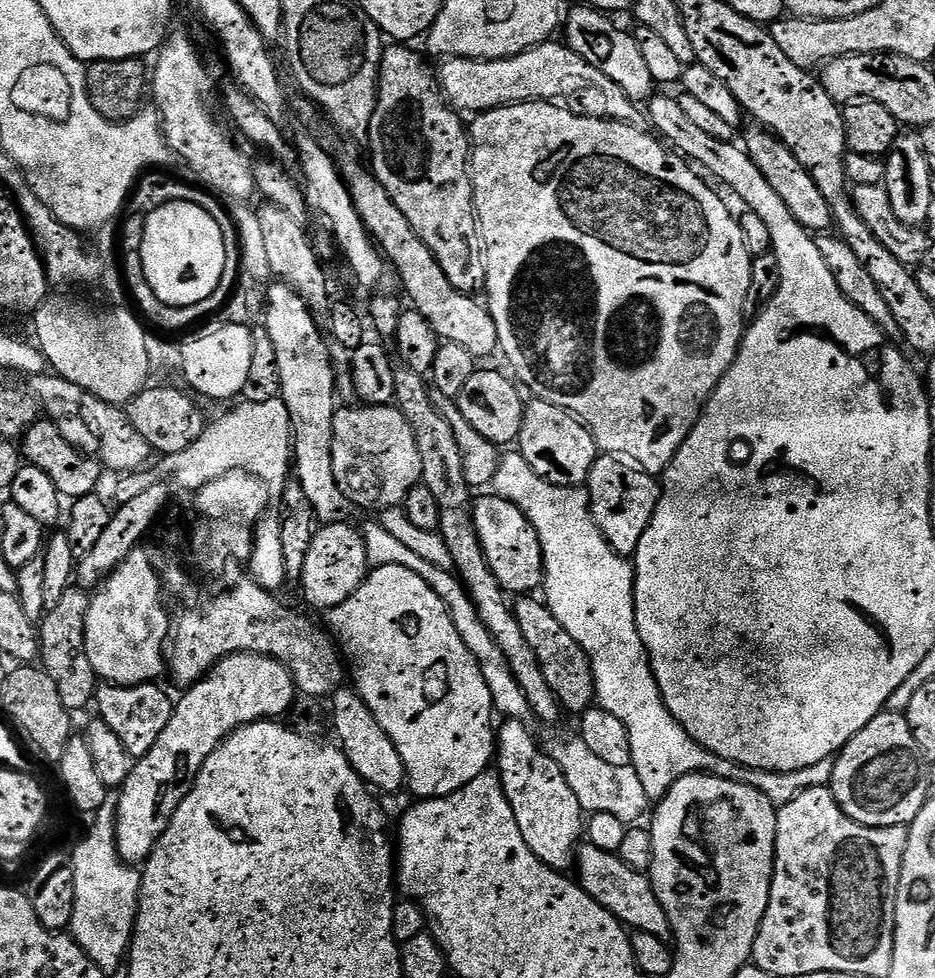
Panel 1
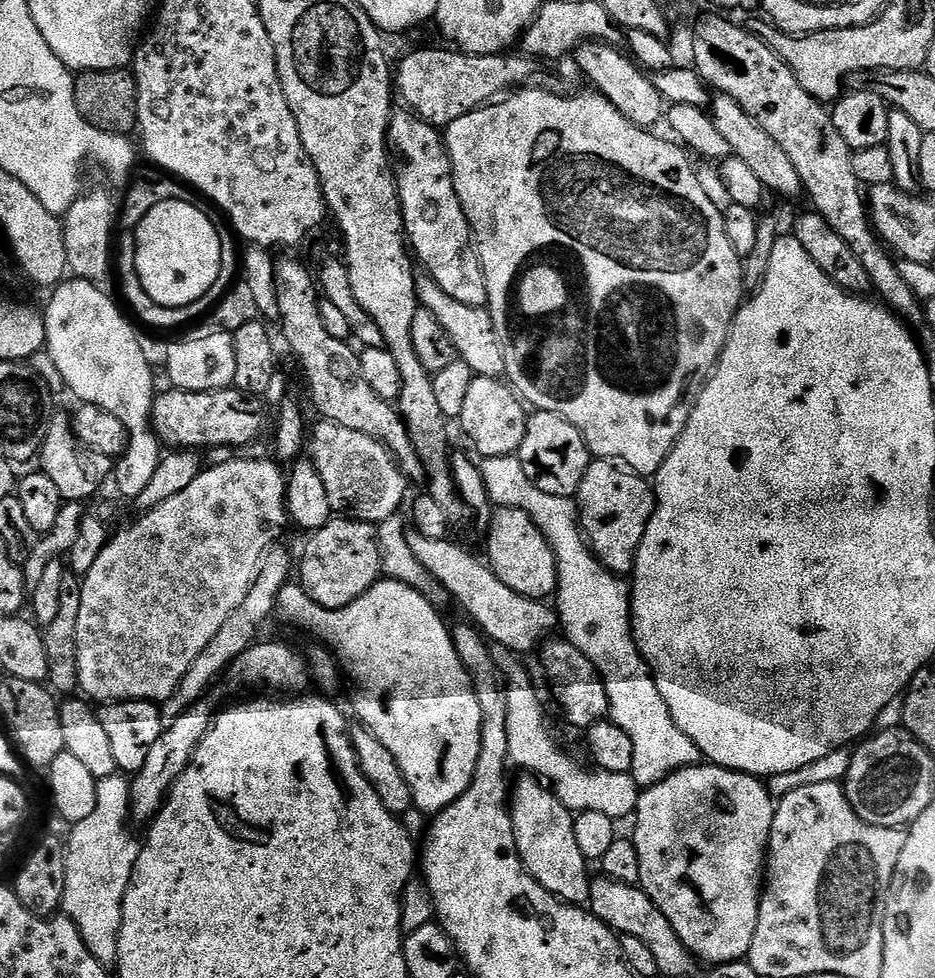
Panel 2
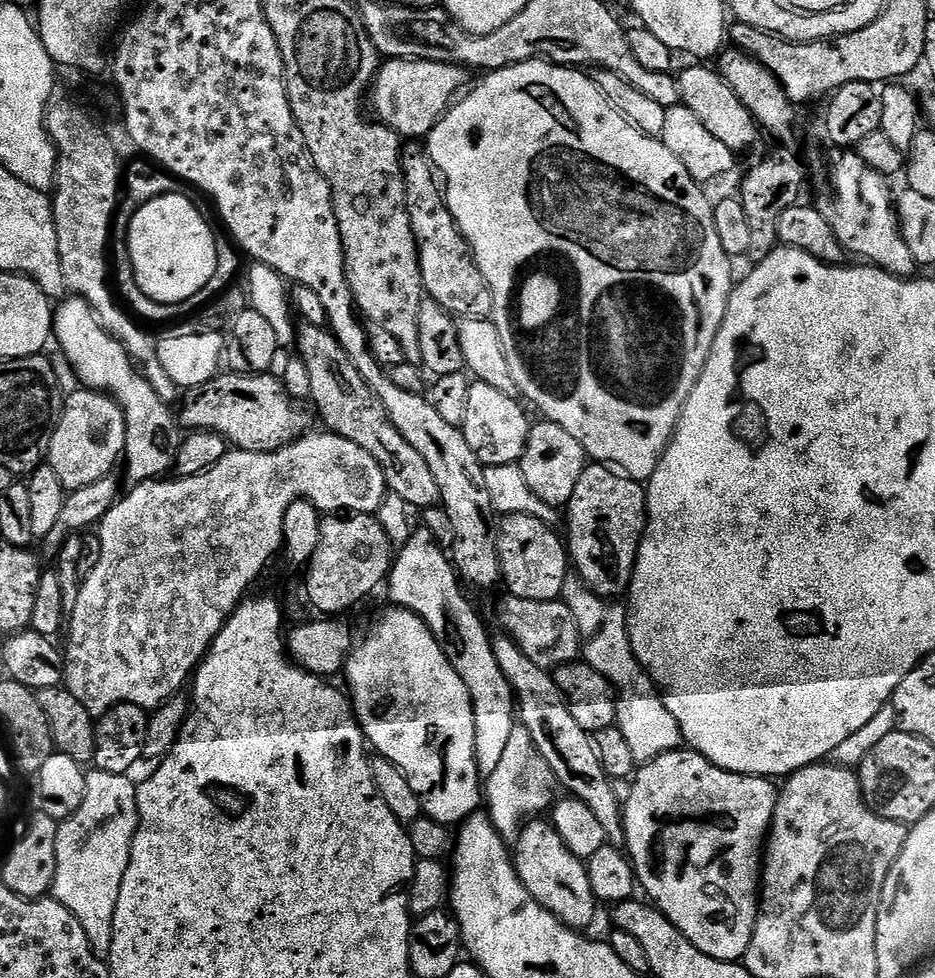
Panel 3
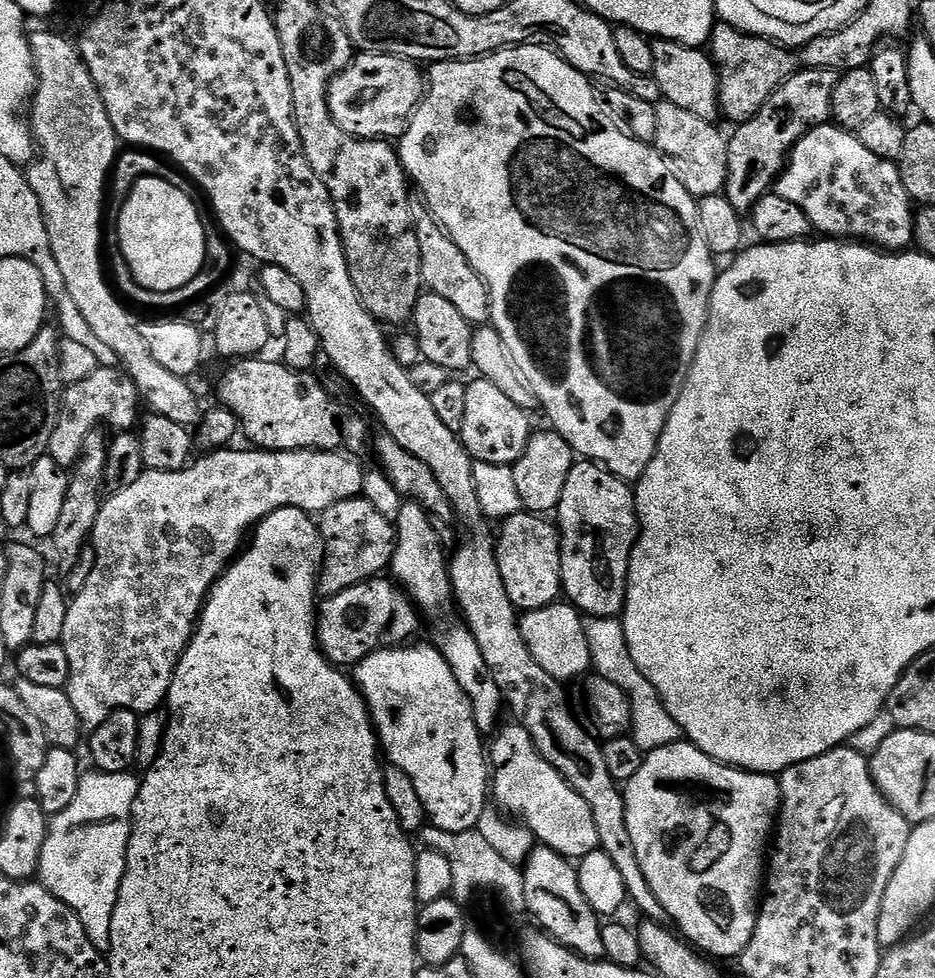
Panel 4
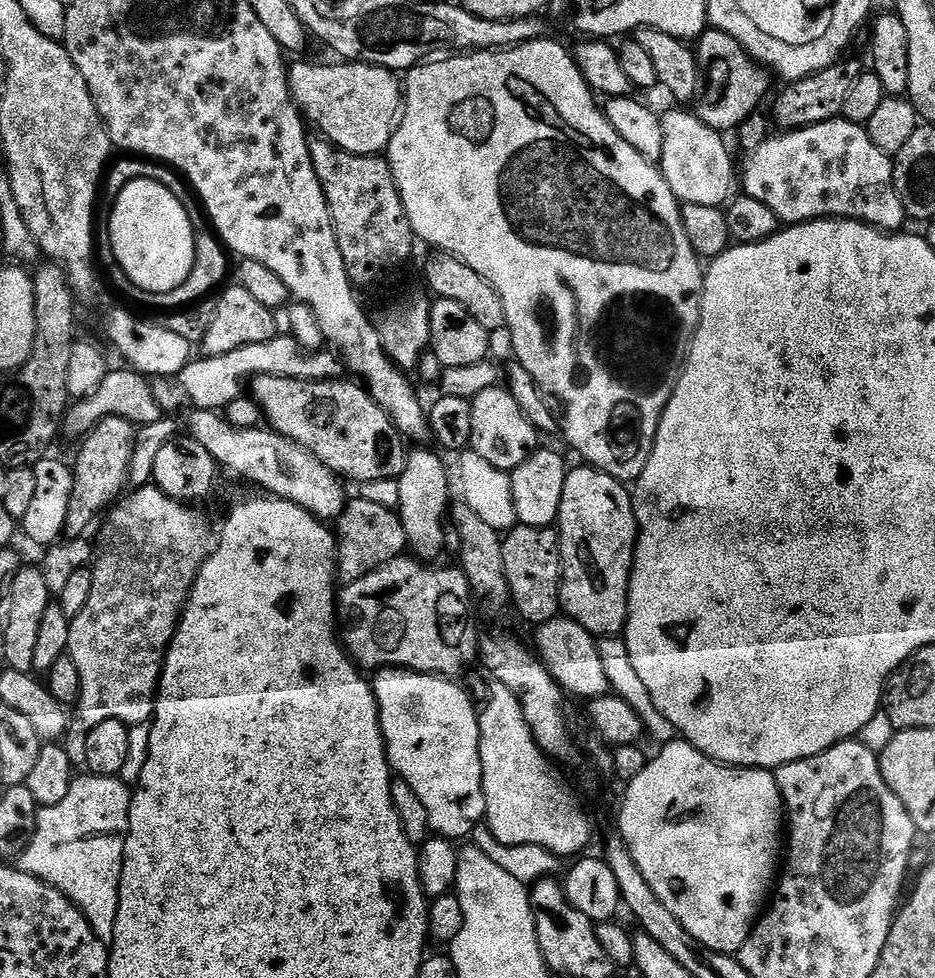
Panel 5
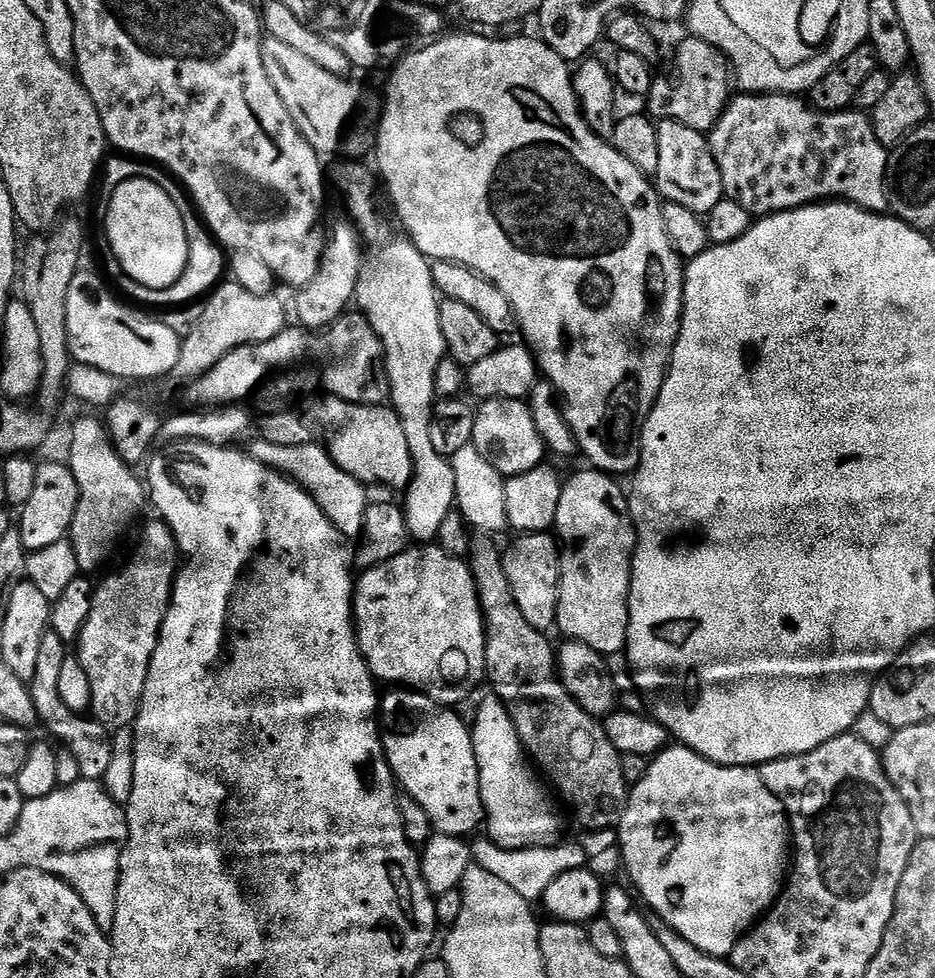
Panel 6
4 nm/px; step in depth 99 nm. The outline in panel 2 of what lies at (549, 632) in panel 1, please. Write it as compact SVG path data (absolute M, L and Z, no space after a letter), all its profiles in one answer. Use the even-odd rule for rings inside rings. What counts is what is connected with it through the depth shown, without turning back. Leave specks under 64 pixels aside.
M549 638L544 641L539 649L540 664L552 683L552 696L560 703L564 716L580 730L587 730L594 726L594 722L605 719L608 716L608 695L604 689L604 681L601 680L596 667L574 646L568 639Z

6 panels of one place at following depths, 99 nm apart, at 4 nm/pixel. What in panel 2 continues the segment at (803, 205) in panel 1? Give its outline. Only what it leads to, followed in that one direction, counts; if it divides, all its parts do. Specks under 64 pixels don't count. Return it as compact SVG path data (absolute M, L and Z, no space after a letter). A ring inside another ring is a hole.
M716 92L711 97L710 119L716 127L717 136L723 140L725 149L731 155L742 158L746 166L750 166L761 186L767 191L769 188L770 191L777 192L780 196L801 195L798 170L794 170L794 162L790 162L786 150L782 150L782 146L778 146L778 142L774 142L774 138L770 138L770 134L766 134L766 130L762 130L762 126L758 126L758 122L750 118L750 114L746 114L746 110L742 110L742 106L738 106L738 102L730 98L730 94Z

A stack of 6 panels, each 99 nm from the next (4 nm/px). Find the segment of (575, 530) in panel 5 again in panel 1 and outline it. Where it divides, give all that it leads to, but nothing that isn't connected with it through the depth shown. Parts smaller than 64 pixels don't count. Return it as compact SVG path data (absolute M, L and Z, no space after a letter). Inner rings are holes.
M600 454L590 470L586 487L592 521L596 523L606 542L620 556L635 557L638 542L642 542L642 534L646 534L660 501L660 484L657 477L648 475L621 457Z

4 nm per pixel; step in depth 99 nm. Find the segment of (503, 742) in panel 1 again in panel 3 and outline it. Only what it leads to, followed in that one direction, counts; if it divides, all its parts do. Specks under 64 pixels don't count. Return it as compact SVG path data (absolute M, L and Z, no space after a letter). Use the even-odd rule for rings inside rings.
M544 818L529 819L514 841L516 872L532 897L546 910L554 913L566 927L588 930L596 916L598 901L592 893L585 861L579 860L568 849L551 822L540 819Z

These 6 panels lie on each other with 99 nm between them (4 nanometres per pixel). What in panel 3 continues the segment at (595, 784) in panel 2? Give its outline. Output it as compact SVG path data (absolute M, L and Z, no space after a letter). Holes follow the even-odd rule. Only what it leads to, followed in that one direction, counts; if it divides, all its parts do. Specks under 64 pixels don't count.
M516 723L506 742L506 751L498 761L498 770L486 778L482 788L482 800L486 805L486 815L491 818L492 825L500 832L500 837L506 842L515 841L520 834L522 825L529 818L549 807L553 803L552 791L557 791L558 781L550 766L538 754L534 746L534 738L530 738L530 730L526 726Z

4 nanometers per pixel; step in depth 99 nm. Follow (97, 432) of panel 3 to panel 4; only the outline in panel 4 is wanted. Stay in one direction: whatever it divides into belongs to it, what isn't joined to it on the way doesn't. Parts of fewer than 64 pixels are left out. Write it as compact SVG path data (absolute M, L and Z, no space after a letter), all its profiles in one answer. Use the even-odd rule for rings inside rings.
M97 367L90 378L82 378L77 384L69 383L60 397L60 417L54 426L47 455L58 462L58 466L71 469L80 459L80 451L91 432L97 431L100 424L109 424L115 430L132 430L136 424L136 404L141 403L140 393L134 382L119 367Z

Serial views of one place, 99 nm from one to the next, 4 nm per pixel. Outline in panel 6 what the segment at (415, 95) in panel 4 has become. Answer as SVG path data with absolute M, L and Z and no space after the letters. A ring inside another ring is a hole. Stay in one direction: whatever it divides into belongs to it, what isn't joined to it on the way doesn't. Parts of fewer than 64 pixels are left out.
M269 35L262 40L262 66L266 66L266 74L270 82L274 82L274 90L278 90L278 98L282 98L282 106L286 106L294 126L298 126L302 138L310 142L317 154L359 157L356 155L360 152L360 143L374 132L373 121L371 124L364 113L362 85L355 84L352 78L330 74L330 70L322 70L322 66L314 66L310 58L297 54Z

